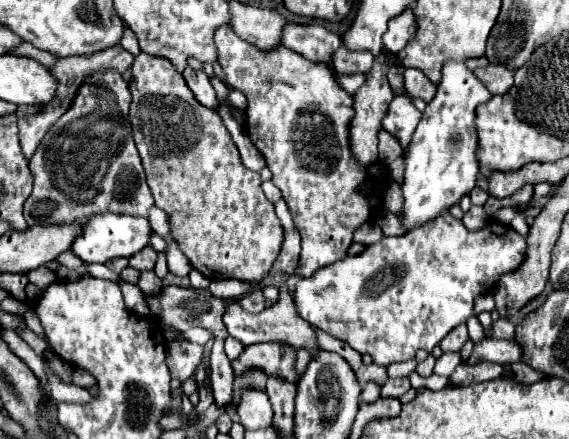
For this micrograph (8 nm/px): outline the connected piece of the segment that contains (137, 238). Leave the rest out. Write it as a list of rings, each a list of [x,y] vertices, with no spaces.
[[[100,214],[100,216],[92,216],[88,220],[88,224],[84,226],[84,234],[80,238],[76,238],[76,242],[72,244],[72,250],[78,258],[82,258],[86,264],[92,262],[108,262],[112,258],[130,258],[136,252],[140,252],[142,248],[150,246],[150,236],[154,234],[154,230],[148,224],[146,216],[116,216],[116,214]]]

